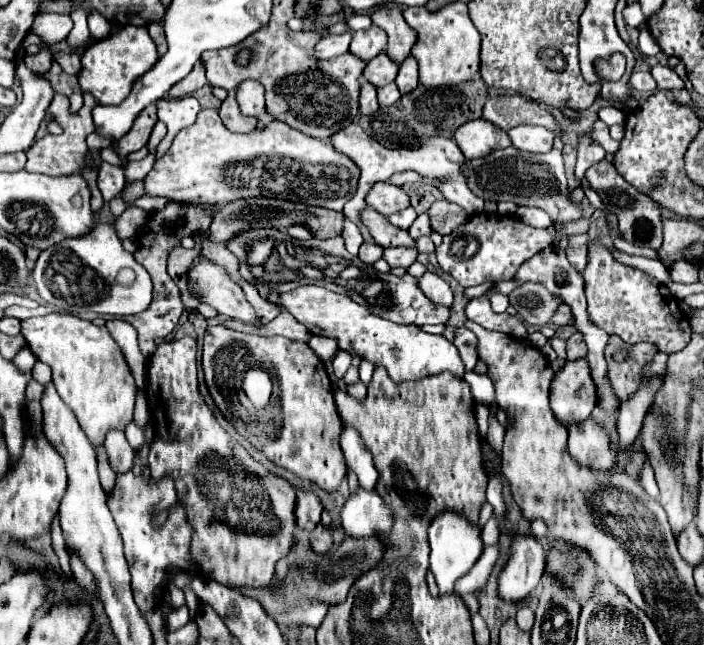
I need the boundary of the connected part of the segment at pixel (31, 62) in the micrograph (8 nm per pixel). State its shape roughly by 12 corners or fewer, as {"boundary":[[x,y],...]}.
{"boundary":[[41,48],[35,56],[25,56],[25,64],[37,74],[51,68],[53,54]]}

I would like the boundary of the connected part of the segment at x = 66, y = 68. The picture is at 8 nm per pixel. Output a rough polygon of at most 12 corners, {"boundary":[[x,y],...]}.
{"boundary":[[55,54],[63,72],[77,76],[81,62],[79,54]]}

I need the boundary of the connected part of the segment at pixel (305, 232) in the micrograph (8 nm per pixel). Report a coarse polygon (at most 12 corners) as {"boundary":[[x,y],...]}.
{"boundary":[[291,224],[289,236],[297,240],[311,240],[313,232],[305,224]]}

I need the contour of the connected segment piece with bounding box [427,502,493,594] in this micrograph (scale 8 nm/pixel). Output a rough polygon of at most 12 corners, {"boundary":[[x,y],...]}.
{"boundary":[[453,510],[427,526],[431,572],[439,594],[451,594],[483,554],[481,528]]}

